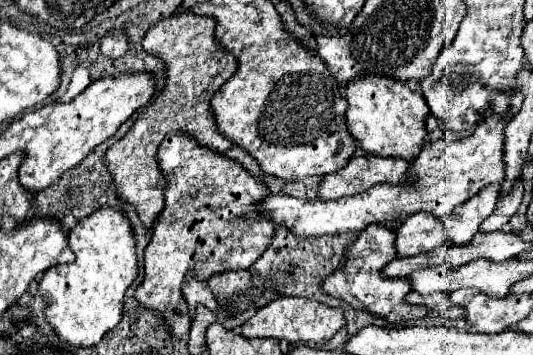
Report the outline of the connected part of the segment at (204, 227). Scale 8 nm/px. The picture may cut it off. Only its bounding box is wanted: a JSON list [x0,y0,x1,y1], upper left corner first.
[135,131,275,339]

